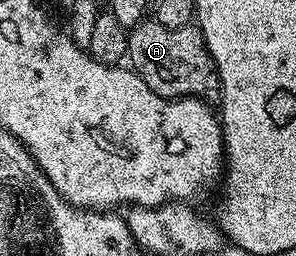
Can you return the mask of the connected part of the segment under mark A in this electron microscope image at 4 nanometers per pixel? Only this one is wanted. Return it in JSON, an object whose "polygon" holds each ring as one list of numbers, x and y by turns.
{"polygon":[[154,19,141,21,129,32,127,60,159,97,196,97,209,103,221,100,216,61,206,47,202,31,195,24,171,29,162,27]]}

